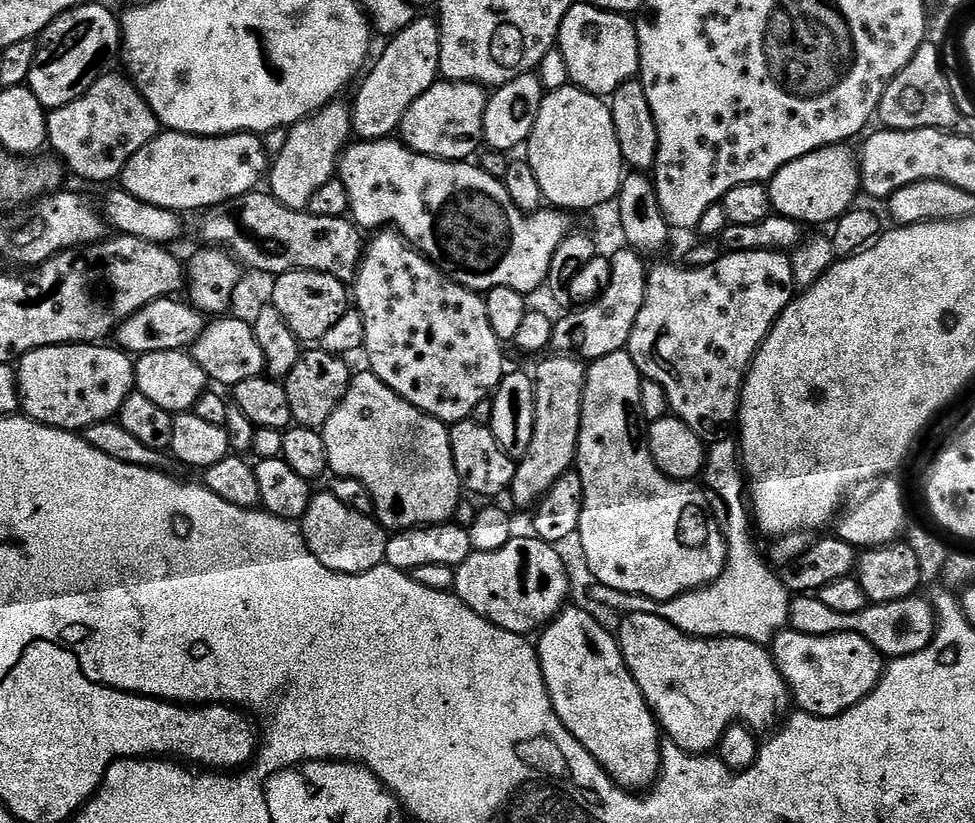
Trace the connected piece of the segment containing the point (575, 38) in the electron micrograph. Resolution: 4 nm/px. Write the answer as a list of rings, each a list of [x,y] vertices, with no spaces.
[[[591,2],[573,3],[566,18],[562,18],[558,47],[562,58],[566,58],[571,83],[601,98],[610,98],[618,86],[627,80],[637,79],[640,71],[640,47],[635,23],[617,12],[595,8]]]

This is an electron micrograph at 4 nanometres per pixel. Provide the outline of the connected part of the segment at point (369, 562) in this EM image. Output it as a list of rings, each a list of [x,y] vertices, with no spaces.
[[[331,490],[317,491],[313,495],[302,521],[302,531],[314,558],[335,572],[357,576],[385,563],[389,533],[384,525],[371,515],[359,513],[346,502],[339,501]]]

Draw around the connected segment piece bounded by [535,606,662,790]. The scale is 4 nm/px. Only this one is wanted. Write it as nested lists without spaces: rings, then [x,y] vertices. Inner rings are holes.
[[[566,606],[539,633],[536,653],[540,655],[542,674],[550,702],[566,730],[606,770],[613,784],[629,790],[648,790],[662,771],[660,765],[660,740],[662,729],[648,709],[642,690],[634,682],[630,670],[620,653],[620,642],[612,636],[584,608]]]

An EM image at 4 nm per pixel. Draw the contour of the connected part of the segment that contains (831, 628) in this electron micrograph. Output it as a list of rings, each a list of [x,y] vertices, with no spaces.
[[[800,594],[793,599],[788,619],[791,631],[801,632],[803,636],[829,636],[839,632],[856,632],[870,646],[879,650],[885,658],[918,654],[930,646],[936,636],[936,609],[931,603],[923,600],[923,595],[908,596],[898,602],[885,604],[869,603],[858,614],[838,614],[838,610],[830,610],[816,594]]]

